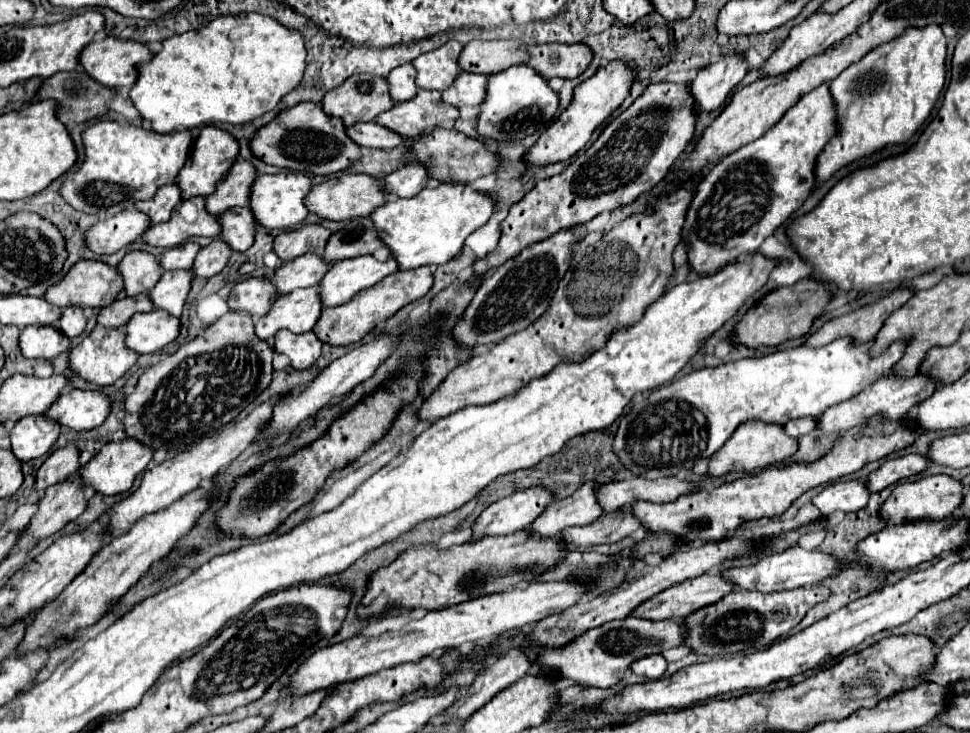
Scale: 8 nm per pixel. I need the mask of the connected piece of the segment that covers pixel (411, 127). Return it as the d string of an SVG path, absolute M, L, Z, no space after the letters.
M419 91L413 99L395 103L389 111L379 113L375 123L401 135L403 139L413 139L447 119L459 119L459 109L443 103L439 91Z

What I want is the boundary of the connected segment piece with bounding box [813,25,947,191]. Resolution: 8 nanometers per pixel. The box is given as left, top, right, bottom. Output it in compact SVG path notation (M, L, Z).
M927 25L927 29L907 29L907 33L903 33L895 41L875 47L863 59L851 63L839 77L829 81L829 93L837 109L837 133L829 139L829 143L823 147L823 151L815 161L813 191L821 183L831 179L831 175L837 173L839 169L863 157L869 157L887 145L903 145L915 135L915 131L931 115L931 109L935 107L945 87L945 75L947 75L945 55L947 55L947 39L939 25Z

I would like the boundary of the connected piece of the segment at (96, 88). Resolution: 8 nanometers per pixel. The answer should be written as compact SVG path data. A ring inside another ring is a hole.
M75 69L71 73L57 73L55 77L49 77L41 83L37 95L31 101L55 101L57 103L57 119L65 125L77 125L77 123L85 123L91 119L97 119L101 115L107 113L107 101L113 97L113 89L107 89L103 85L99 85L97 81L93 81L91 77L87 77L87 73L83 73L83 69Z

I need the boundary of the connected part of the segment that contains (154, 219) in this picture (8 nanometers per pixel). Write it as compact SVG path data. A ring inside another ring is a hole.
M171 183L171 185L161 187L153 199L137 201L135 207L137 207L137 211L145 213L149 217L149 221L155 225L155 223L167 221L179 201L181 201L181 189Z

